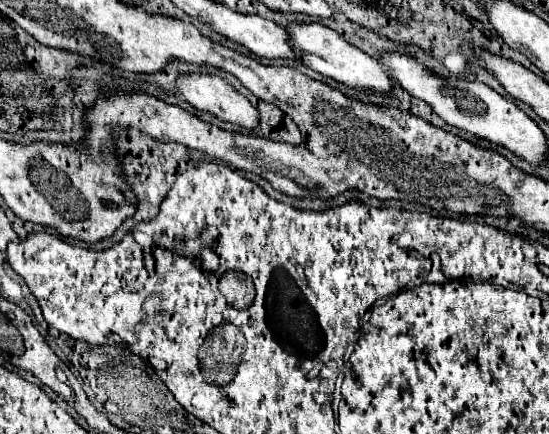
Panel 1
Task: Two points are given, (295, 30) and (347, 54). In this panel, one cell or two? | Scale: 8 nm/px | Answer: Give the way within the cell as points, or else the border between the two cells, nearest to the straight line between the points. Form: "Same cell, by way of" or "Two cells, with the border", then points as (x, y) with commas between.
Same cell, by way of (321, 51)

